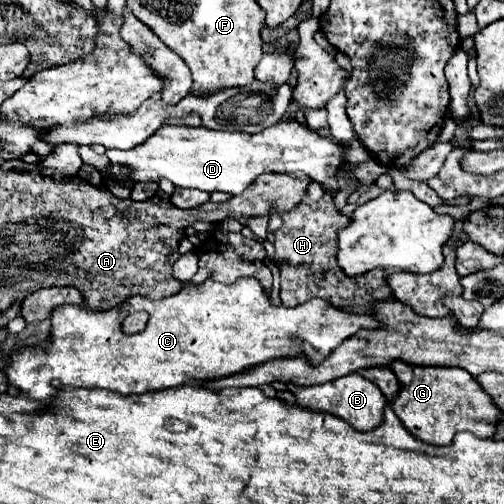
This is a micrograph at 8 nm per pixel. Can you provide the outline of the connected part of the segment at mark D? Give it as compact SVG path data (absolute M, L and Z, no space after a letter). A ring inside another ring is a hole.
M279 122L259 134L163 124L151 138L131 150L107 150L107 158L115 164L129 166L129 178L133 182L159 182L159 178L167 178L177 188L241 194L259 174L305 172L311 180L319 182L323 188L328 187L336 195L335 170L343 162L343 152L341 144L319 136L301 122Z

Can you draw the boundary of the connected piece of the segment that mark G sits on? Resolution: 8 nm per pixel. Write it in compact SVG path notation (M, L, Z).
M395 360L391 368L399 378L399 392L393 398L391 408L415 438L433 446L447 446L461 430L471 432L477 438L493 436L501 412L491 404L491 398L479 388L469 372L463 372L463 368L413 366L401 360Z

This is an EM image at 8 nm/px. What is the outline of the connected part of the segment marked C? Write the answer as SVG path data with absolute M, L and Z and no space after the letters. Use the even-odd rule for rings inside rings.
M241 278L233 286L225 286L213 280L205 280L195 286L187 282L183 284L183 290L179 294L163 300L129 296L121 306L109 310L93 310L85 302L79 306L65 304L55 308L51 312L51 330L45 340L49 342L49 346L43 348L43 342L37 342L35 346L17 342L9 354L5 376L9 384L29 394L29 400L43 402L55 398L57 392L65 388L107 388L119 394L143 394L151 390L183 386L195 380L215 380L239 374L269 358L293 356L299 352L305 352L311 364L319 364L335 346L339 346L345 338L357 334L361 328L375 328L375 320L367 314L339 310L321 298L311 298L299 308L277 308L263 294L259 280L255 278ZM133 312L149 312L147 328L139 334L125 334L121 324Z

